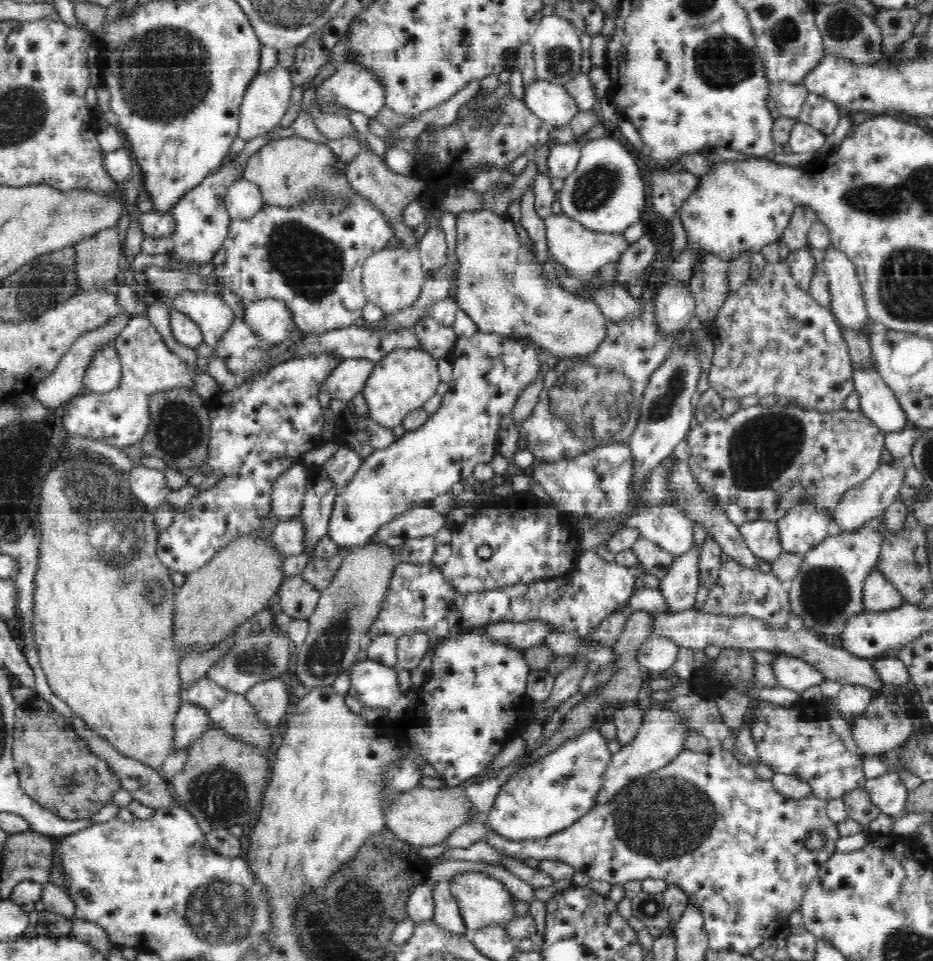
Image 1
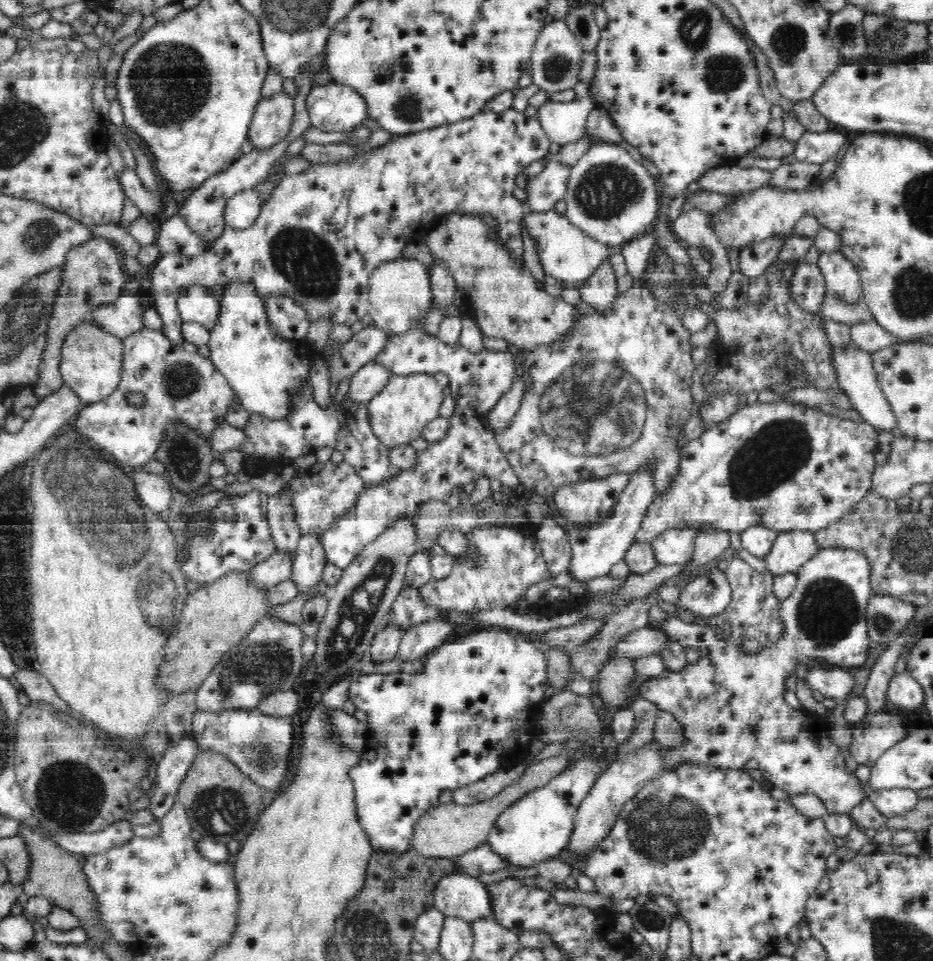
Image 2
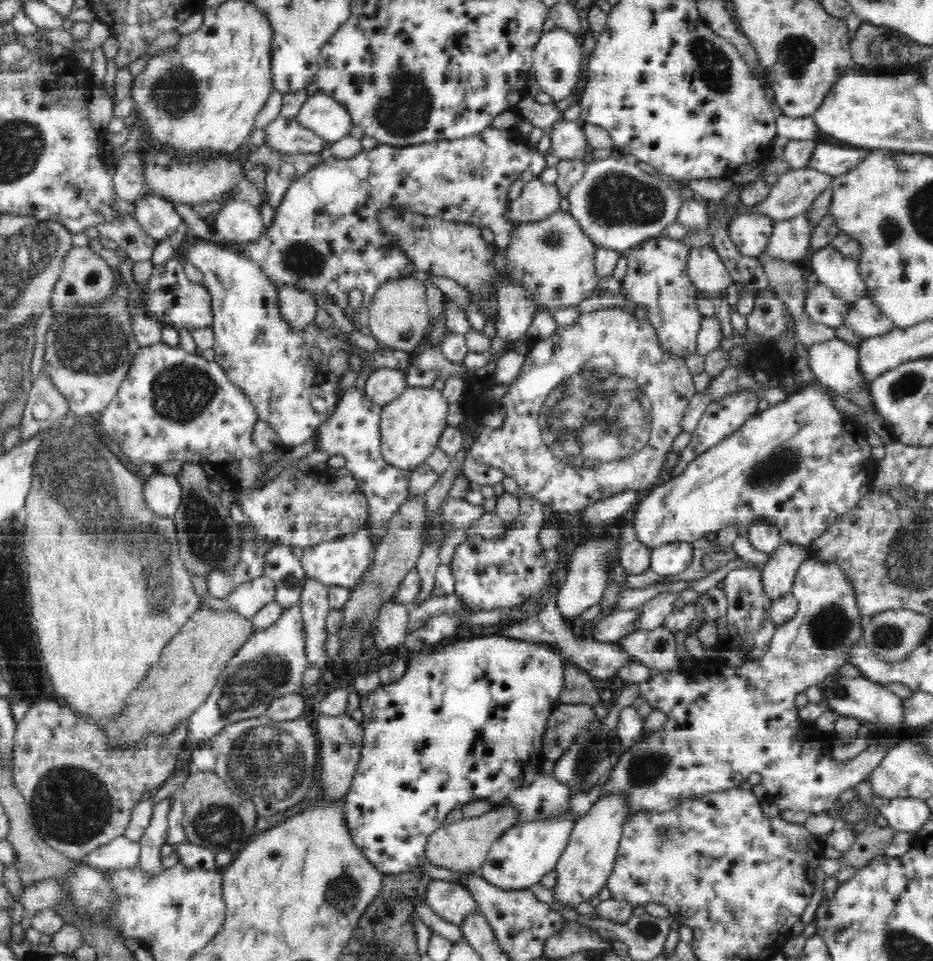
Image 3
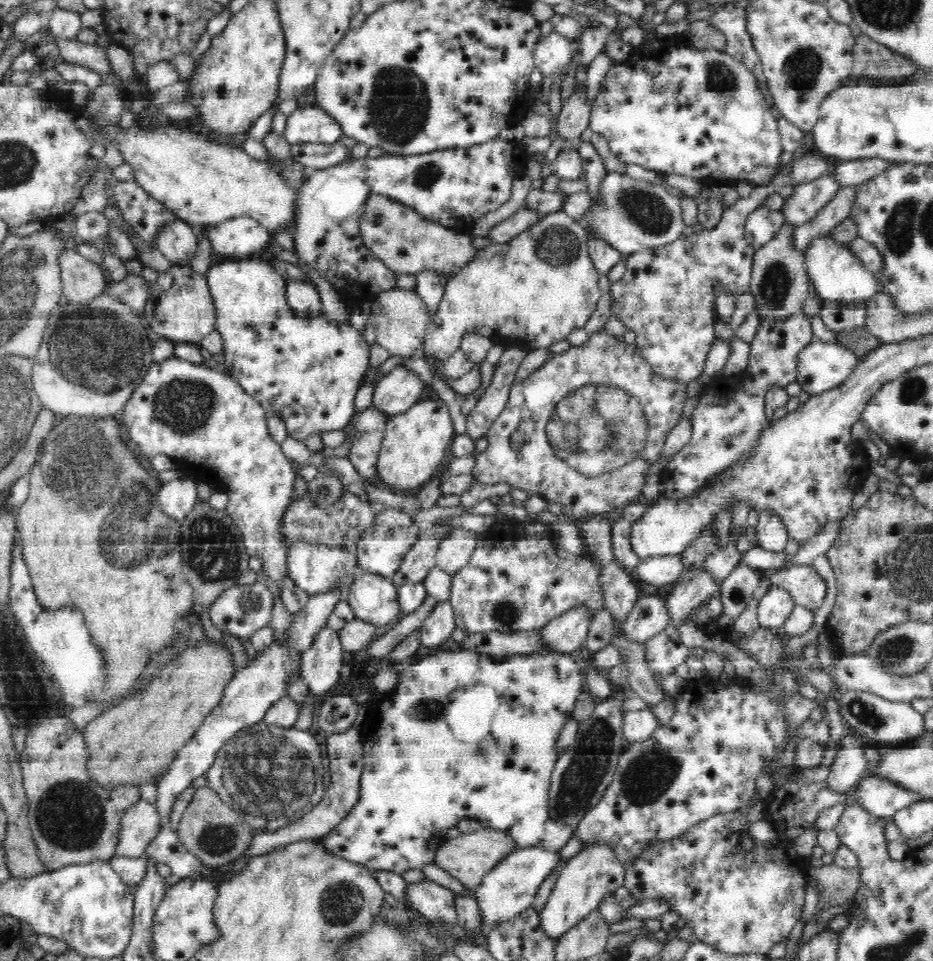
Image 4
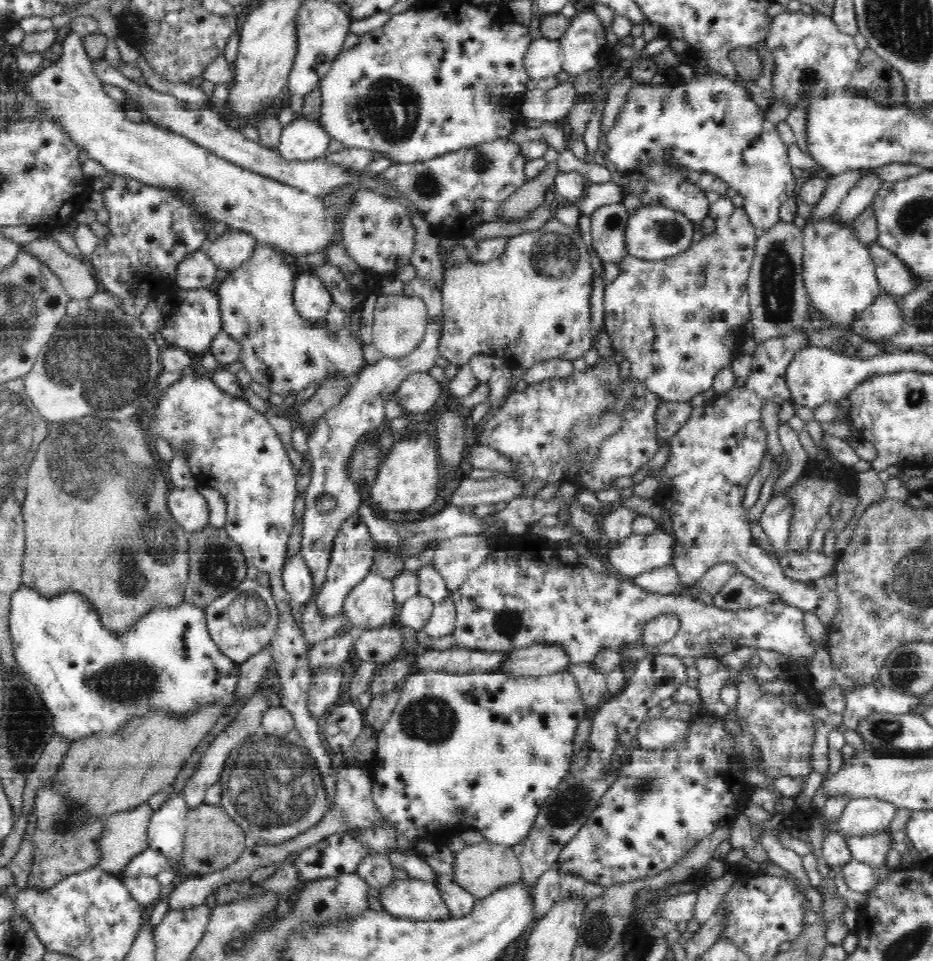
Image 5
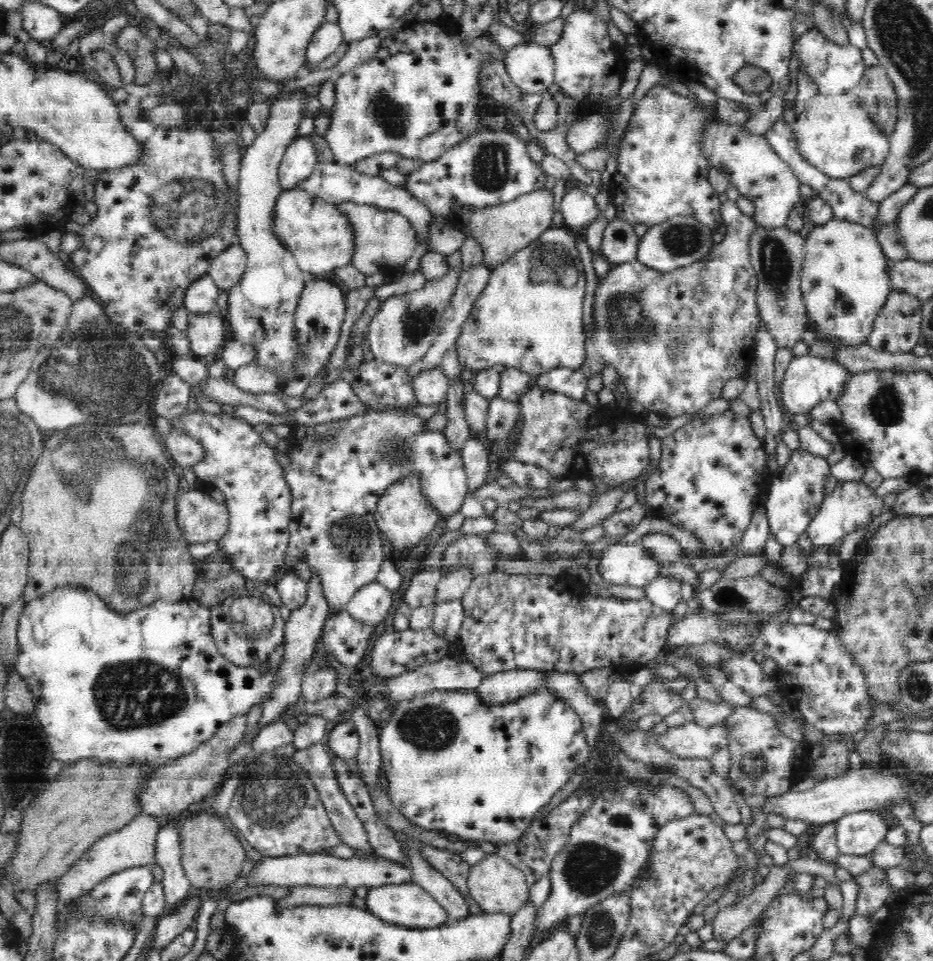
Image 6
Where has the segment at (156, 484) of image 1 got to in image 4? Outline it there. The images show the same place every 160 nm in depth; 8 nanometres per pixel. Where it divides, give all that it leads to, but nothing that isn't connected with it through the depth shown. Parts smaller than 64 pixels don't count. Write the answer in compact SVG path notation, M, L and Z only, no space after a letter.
M190 478L162 483L156 494L160 508L168 516L181 521L198 500L196 486L197 483Z

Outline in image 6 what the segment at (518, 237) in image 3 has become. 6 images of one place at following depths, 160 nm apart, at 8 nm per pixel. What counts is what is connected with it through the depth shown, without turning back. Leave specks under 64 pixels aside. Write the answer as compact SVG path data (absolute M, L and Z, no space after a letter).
M564 225L547 228L491 272L454 346L460 365L476 374L501 364L534 378L556 368L579 370L584 365L586 274L574 238Z

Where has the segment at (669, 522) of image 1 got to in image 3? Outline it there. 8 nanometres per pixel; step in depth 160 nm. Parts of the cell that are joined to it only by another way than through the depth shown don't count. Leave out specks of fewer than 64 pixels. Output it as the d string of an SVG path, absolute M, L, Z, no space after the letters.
M671 542L651 549L650 569L657 575L667 577L685 571L692 563L694 547L691 542Z

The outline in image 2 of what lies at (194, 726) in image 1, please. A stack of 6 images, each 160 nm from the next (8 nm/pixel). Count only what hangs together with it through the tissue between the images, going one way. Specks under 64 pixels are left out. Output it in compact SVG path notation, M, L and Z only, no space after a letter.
M192 733L175 742L164 753L164 758L156 766L156 782L152 791L149 810L160 822L168 810L177 802L178 790L191 770L199 753L198 744Z

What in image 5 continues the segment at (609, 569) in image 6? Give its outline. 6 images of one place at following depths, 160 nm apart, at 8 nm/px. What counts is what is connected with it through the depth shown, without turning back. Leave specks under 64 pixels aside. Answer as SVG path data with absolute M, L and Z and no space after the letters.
M658 527L649 535L632 533L616 545L611 544L606 563L610 563L615 574L634 580L640 574L670 565L674 548L674 535Z

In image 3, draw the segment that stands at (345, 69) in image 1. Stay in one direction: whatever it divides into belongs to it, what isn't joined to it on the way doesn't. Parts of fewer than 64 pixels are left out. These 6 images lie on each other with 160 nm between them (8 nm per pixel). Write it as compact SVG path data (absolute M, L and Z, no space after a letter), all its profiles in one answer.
M326 93L309 96L294 121L320 135L328 143L343 139L352 128L352 117L344 105Z

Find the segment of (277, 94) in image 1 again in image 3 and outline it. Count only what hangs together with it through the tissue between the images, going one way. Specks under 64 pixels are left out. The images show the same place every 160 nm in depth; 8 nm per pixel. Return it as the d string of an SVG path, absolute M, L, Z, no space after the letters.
M276 116L266 128L265 144L282 153L322 153L329 145L320 135L296 123L294 117Z

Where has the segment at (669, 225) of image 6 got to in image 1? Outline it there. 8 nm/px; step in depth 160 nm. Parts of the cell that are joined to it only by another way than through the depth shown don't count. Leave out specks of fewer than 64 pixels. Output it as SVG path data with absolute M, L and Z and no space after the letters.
M598 138L581 144L581 157L576 170L564 179L560 190L561 208L565 215L597 233L624 233L624 228L638 222L646 208L646 184L636 156L618 140Z

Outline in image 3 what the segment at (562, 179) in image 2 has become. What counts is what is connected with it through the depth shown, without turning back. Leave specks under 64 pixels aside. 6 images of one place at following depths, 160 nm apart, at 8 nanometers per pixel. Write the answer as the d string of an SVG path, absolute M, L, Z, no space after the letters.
M534 178L522 185L520 196L508 208L508 221L520 224L544 220L560 209L562 195L555 184L546 184Z

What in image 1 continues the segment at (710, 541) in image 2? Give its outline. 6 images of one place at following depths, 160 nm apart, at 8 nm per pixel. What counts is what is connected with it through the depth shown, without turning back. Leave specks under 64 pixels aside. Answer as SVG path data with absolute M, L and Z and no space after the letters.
M694 544L688 552L674 558L668 573L660 579L659 589L664 595L669 612L680 612L694 606L700 583L700 553L700 545Z

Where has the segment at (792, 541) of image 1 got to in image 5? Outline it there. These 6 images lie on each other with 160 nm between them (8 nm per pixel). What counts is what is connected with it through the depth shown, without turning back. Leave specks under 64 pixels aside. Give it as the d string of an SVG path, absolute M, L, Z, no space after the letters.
M518 549L494 550L486 560L472 570L468 578L454 591L449 593L456 607L456 626L453 635L456 647L484 650L484 652L502 652L510 654L516 649L527 646L560 645L568 653L568 661L572 665L591 663L601 648L608 647L620 654L628 645L645 645L642 639L643 626L662 613L678 617L680 622L676 642L669 642L664 650L648 650L647 654L668 654L668 657L694 656L718 659L724 654L734 652L740 646L748 648L764 648L778 650L792 660L798 658L802 662L813 661L814 645L806 636L802 626L803 610L777 599L744 610L731 611L707 605L696 598L684 597L680 594L661 595L645 591L634 580L620 580L617 574L609 572L598 574L596 570L585 565L564 565L557 560L540 564L540 558L524 558Z

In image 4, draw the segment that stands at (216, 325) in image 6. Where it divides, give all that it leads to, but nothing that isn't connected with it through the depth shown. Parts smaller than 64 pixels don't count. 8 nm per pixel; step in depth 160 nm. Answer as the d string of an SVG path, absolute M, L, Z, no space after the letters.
M172 265L150 286L141 322L157 338L198 346L202 337L216 331L216 314L206 276L196 273L192 267Z

